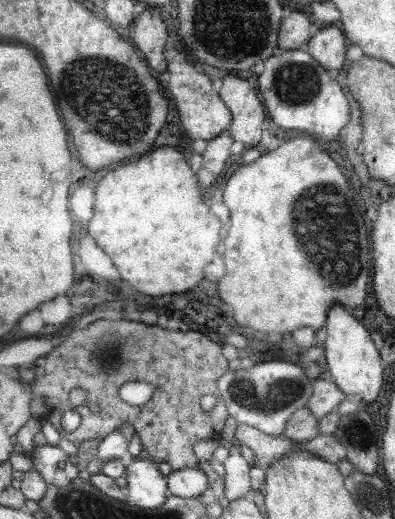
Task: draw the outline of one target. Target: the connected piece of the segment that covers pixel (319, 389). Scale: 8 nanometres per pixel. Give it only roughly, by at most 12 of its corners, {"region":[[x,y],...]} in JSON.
{"region":[[312,380],[306,408],[319,420],[349,398],[335,383]]}

